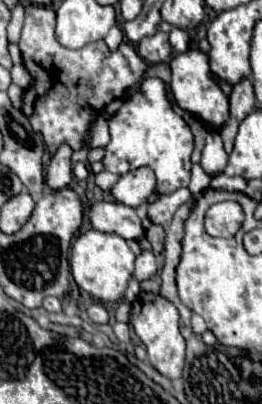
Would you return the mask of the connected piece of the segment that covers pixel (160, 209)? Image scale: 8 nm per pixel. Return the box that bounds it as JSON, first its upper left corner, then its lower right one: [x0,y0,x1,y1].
[149,187,193,227]

